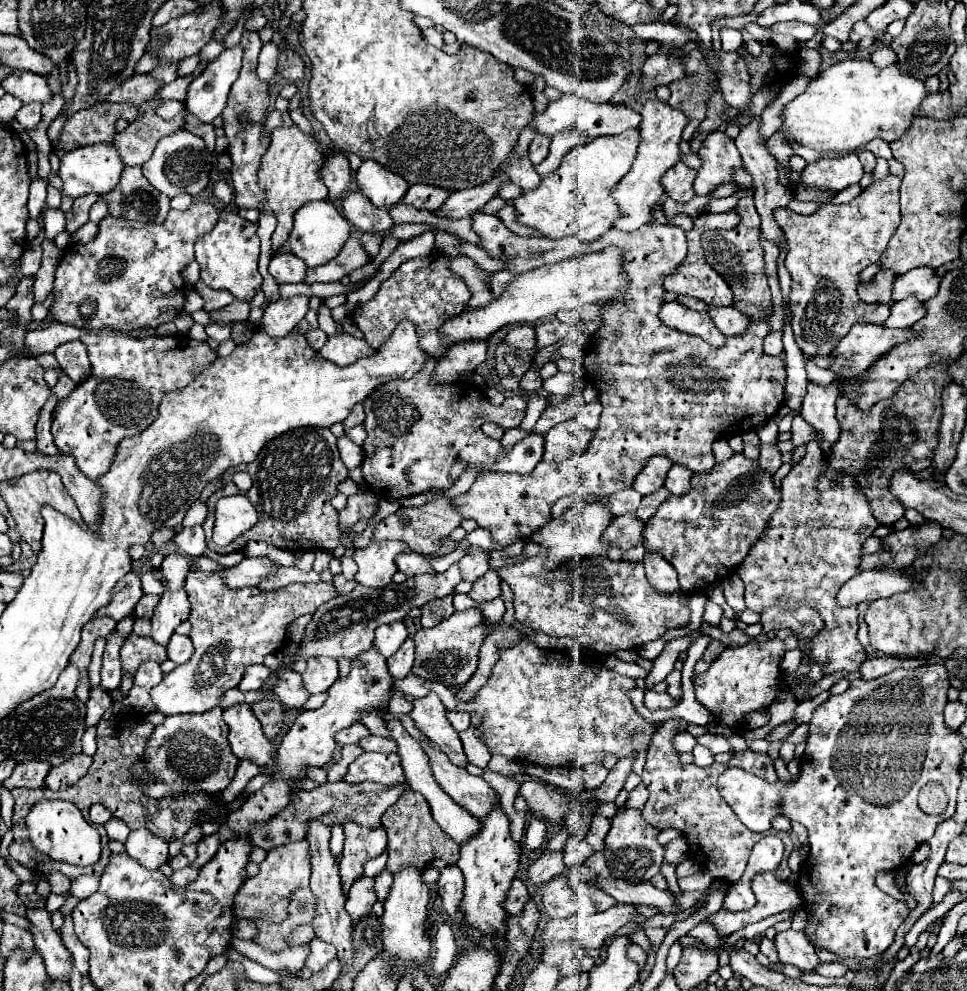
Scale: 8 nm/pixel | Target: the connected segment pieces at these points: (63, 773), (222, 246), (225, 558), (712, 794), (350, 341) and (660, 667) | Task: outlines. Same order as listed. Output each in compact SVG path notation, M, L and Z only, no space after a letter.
M73 755L67 763L61 763L59 767L53 767L45 779L45 785L51 791L63 791L71 785L75 785L89 769L91 765L91 757L89 755Z
M221 213L215 229L195 243L195 257L201 265L201 279L211 289L227 289L237 301L247 301L255 297L261 289L263 277L257 271L259 261L259 237L257 225L241 219L237 213Z
M207 548L203 555L216 561L220 566L225 568L234 567L244 559L244 554L242 551L233 551L228 554L220 555Z
M671 719L661 725L651 737L647 761L643 767L643 783L649 789L651 797L643 807L643 819L647 819L659 831L677 829L683 833L689 843L689 857L693 861L707 863L701 867L707 869L713 879L735 883L741 879L747 867L753 845L765 837L765 833L749 831L719 795L717 777L721 771L725 771L725 765L713 763L709 767L697 767L679 763L679 753L673 749L671 739L675 733L685 731L685 727L687 721Z
M337 331L327 339L327 343L321 347L321 357L329 359L331 363L339 367L347 367L349 363L367 357L373 353L373 349L367 345L365 339L355 339L353 335L345 331Z
M701 633L683 635L683 637L679 637L679 639L675 639L675 641L669 641L669 643L665 645L665 649L661 651L661 657L657 657L657 659L653 661L653 669L651 669L649 675L645 677L645 691L653 689L653 685L665 681L665 677L673 671L673 665L675 665L677 655L679 655L681 651L685 651L685 649L689 647L689 643L691 643L693 639L697 639L699 635L701 635Z

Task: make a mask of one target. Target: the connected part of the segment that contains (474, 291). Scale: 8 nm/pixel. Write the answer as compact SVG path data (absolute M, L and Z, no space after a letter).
M457 255L457 257L449 257L449 269L461 277L465 281L465 285L471 291L471 307L481 307L491 303L497 293L501 291L499 285L505 285L509 279L513 279L515 275L511 275L511 271L497 271L497 273L487 273L483 269L479 269L469 257L465 255Z

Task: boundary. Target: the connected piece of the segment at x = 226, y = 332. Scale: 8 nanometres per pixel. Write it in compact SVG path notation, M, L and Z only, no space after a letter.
M210 321L209 324L205 326L208 336L219 343L226 341L231 337L231 328L232 325L220 325L213 321Z

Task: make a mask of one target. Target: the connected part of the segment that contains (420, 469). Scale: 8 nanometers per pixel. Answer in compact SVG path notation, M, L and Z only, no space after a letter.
M431 359L415 379L397 379L397 383L379 387L379 391L363 403L367 413L363 423L367 439L363 443L365 459L361 471L369 491L377 499L399 501L403 497L425 493L427 489L449 489L449 469L455 459L463 459L469 465L483 465L483 473L505 471L524 475L532 472L543 457L543 437L525 437L501 457L501 443L489 439L481 431L481 425L487 421L503 427L517 427L525 415L525 397L513 395L507 397L503 405L495 407L487 401L485 393L469 381L445 385L431 383L435 363L437 359Z

